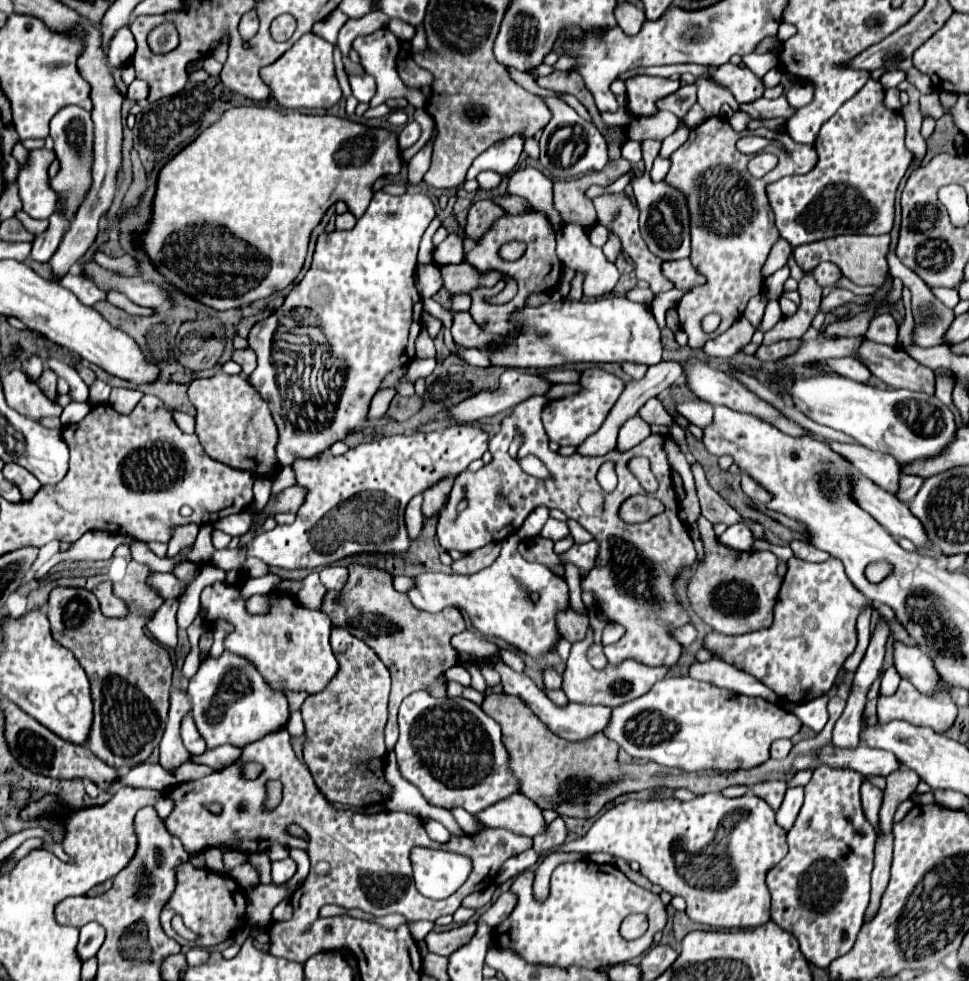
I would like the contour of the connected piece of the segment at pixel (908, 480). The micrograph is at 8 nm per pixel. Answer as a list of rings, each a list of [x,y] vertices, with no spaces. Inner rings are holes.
[[[902,475],[902,479],[900,479],[900,491],[898,491],[896,497],[898,497],[900,501],[904,501],[904,503],[912,501],[912,499],[916,497],[918,489],[922,487],[922,483],[924,483],[922,477],[916,477],[916,475]]]

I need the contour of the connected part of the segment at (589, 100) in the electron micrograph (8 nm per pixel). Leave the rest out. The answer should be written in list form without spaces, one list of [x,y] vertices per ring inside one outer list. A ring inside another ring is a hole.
[[[552,71],[550,75],[538,77],[536,81],[538,81],[538,85],[540,85],[542,89],[574,95],[574,97],[590,111],[590,115],[592,115],[592,119],[594,119],[594,125],[596,125],[600,131],[606,127],[606,125],[602,123],[600,115],[598,115],[598,109],[596,109],[596,105],[594,105],[592,93],[584,87],[584,81],[582,81],[582,77],[580,77],[578,73],[572,73],[572,71]]]

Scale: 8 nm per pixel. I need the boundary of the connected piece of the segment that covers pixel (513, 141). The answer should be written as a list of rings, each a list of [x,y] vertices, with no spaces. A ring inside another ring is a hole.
[[[518,135],[492,145],[480,157],[476,157],[472,167],[468,169],[466,179],[476,179],[476,175],[482,171],[496,171],[500,175],[512,173],[520,161],[522,145],[524,145],[522,137],[518,137]]]

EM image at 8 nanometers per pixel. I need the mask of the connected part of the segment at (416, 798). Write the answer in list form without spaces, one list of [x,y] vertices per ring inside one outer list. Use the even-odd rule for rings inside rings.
[[[388,753],[388,757],[386,757],[384,775],[386,775],[386,781],[392,785],[392,793],[384,803],[388,811],[408,811],[408,813],[418,815],[420,819],[435,819],[442,823],[451,834],[463,834],[462,829],[448,810],[442,807],[432,807],[430,803],[426,803],[426,799],[418,793],[418,789],[414,789],[400,775],[394,753]]]

